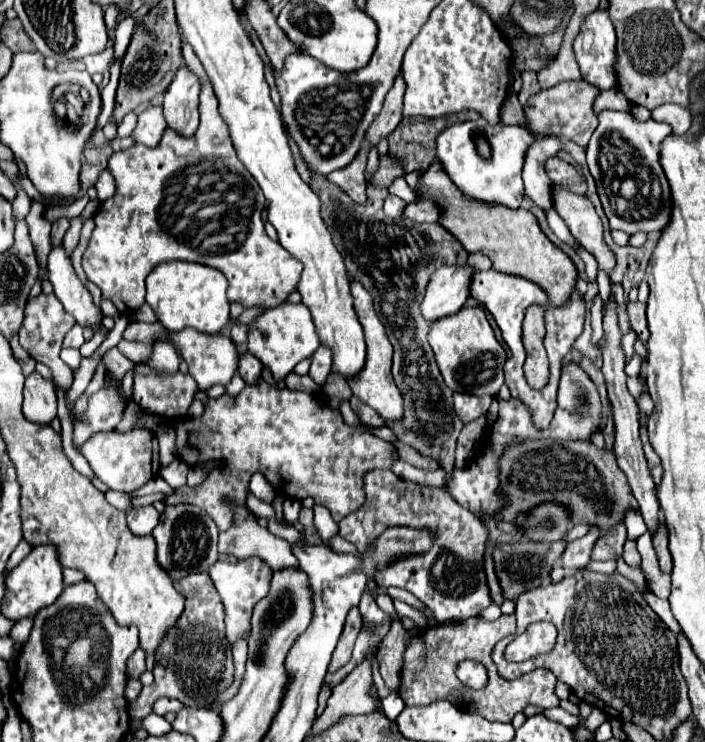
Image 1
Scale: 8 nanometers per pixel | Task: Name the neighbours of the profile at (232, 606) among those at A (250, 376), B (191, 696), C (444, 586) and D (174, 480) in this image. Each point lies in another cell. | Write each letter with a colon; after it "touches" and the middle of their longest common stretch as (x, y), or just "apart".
A: apart
B: touches (222, 605)
C: apart
D: apart

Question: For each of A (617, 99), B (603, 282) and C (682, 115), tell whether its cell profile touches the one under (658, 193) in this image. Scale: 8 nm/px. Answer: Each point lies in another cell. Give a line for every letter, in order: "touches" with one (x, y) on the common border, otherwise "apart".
A: touches (614, 109)
B: apart
C: touches (663, 122)

